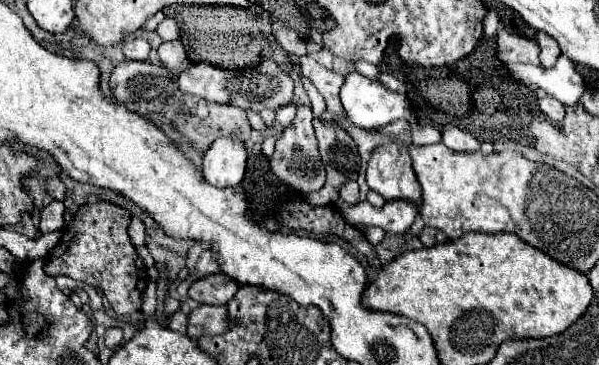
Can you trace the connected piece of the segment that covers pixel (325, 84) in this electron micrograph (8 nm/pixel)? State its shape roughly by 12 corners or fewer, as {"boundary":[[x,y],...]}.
{"boundary":[[300,58],[302,74],[326,98],[328,112],[346,116],[338,90],[344,76]]}

